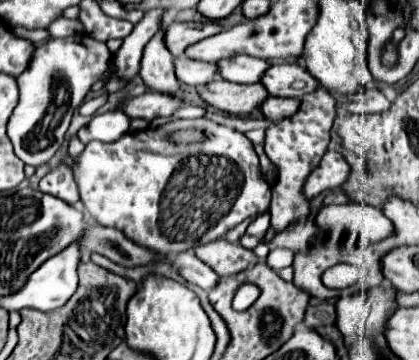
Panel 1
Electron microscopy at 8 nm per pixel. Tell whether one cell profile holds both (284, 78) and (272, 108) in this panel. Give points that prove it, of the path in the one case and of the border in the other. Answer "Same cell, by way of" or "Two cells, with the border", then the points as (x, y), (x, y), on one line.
Two cells, with the border (269, 97), (273, 96), (300, 101)

